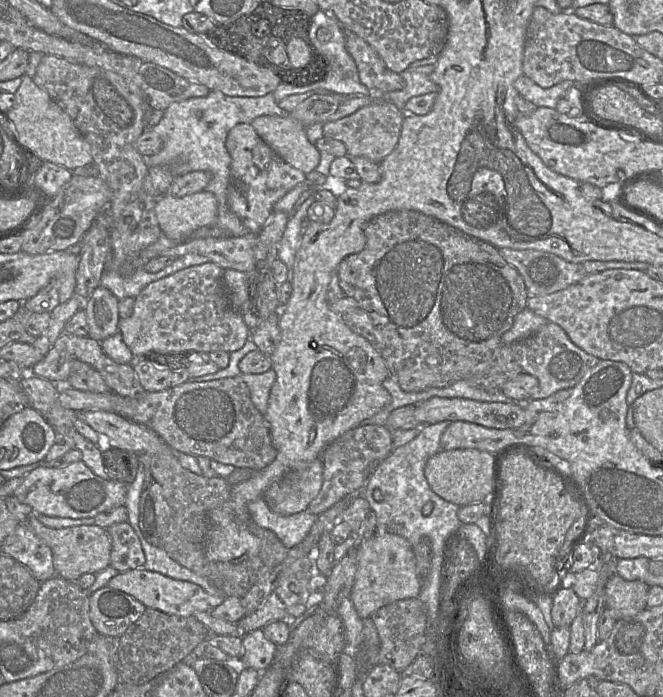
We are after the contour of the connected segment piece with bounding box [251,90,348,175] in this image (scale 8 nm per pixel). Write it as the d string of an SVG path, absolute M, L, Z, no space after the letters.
M312 90L316 94L300 103L287 116L259 116L251 126L260 138L288 165L300 170L305 175L315 170L320 162L320 152L311 144L306 135L306 128L312 124L325 123L338 109L341 101L348 96L340 96L327 90Z

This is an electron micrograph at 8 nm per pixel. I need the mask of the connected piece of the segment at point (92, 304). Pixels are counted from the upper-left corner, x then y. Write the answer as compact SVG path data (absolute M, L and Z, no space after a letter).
M101 285L94 289L88 299L85 299L90 338L101 342L119 331L118 305L119 299Z

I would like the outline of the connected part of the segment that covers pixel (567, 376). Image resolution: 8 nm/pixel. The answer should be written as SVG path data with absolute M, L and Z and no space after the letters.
M547 322L531 336L512 343L510 348L522 371L538 380L538 388L531 395L531 400L548 398L558 391L575 386L600 361L575 346L565 331L551 322Z

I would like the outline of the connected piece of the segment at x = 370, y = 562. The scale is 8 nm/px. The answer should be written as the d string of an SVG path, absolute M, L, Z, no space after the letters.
M373 534L358 542L358 567L350 599L361 619L394 601L417 598L421 592L412 545L396 534Z

